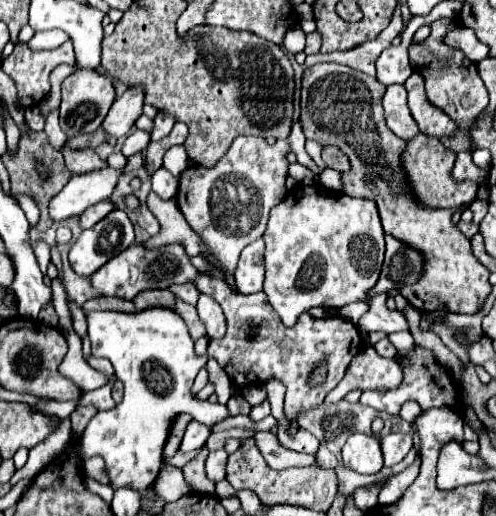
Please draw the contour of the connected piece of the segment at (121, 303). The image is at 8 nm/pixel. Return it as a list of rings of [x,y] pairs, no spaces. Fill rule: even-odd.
[[[100,297],[100,299],[90,299],[82,305],[82,309],[88,311],[122,311],[122,313],[134,313],[136,307],[128,299],[120,297]]]

